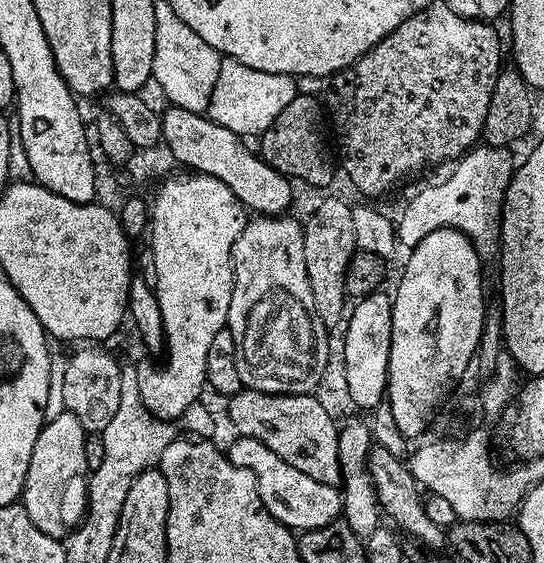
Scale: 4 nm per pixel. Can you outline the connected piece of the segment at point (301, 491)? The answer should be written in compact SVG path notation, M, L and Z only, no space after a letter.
M243 436L235 439L229 449L227 448L228 458L233 465L249 469L254 474L262 503L279 523L285 524L293 531L304 531L315 528L315 523L327 525L333 522L331 515L337 519L340 518L340 515L335 512L335 507L343 508L343 501L335 499L336 493L340 491L337 487L327 491L329 485L325 484L324 487L319 487L321 482L311 483L313 478L286 463L260 441Z

